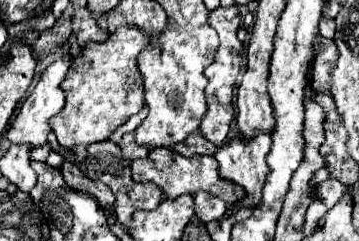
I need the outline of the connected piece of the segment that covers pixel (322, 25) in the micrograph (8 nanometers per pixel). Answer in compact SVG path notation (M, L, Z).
M323 16L319 22L319 32L323 37L333 38L336 32L335 20Z

